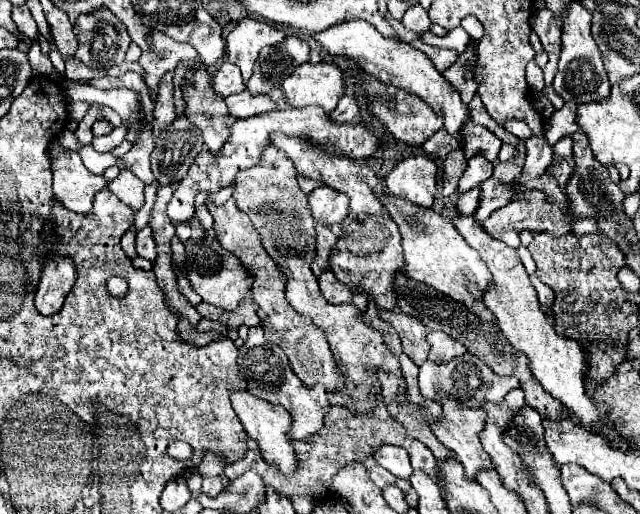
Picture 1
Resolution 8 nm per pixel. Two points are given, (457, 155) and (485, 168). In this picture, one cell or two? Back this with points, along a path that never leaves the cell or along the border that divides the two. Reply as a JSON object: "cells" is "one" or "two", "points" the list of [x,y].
{"cells":"two","points":[[456,195],[456,188],[459,179],[461,178],[461,175],[465,172],[465,169],[467,168],[468,160]]}

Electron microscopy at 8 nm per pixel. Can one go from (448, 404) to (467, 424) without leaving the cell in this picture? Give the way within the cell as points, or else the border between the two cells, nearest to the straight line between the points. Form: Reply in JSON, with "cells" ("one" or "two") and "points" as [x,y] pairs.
{"cells":"one","points":[[455,418]]}

